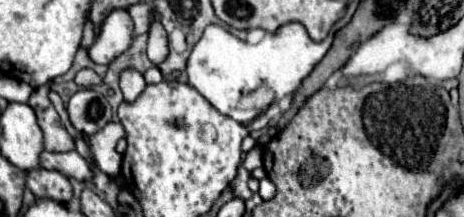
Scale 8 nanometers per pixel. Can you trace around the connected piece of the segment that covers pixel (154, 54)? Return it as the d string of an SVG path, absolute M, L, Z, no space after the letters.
M153 18L149 26L149 42L147 42L147 56L153 64L161 64L167 56L167 32L161 24L161 20Z

